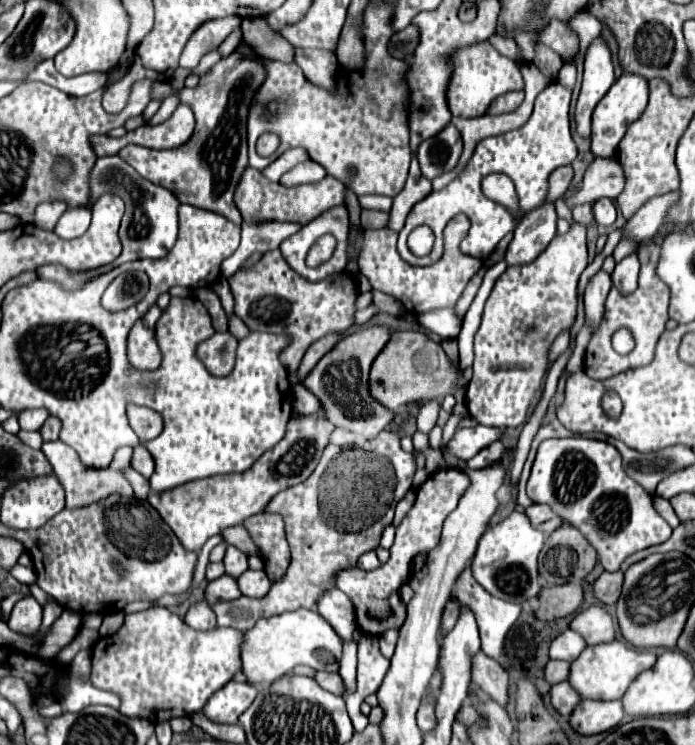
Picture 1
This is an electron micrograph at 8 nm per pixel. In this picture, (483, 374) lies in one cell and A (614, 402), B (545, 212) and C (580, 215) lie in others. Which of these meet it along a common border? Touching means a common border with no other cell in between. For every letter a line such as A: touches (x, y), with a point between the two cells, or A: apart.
A: apart
B: touches (534, 258)
C: touches (581, 224)

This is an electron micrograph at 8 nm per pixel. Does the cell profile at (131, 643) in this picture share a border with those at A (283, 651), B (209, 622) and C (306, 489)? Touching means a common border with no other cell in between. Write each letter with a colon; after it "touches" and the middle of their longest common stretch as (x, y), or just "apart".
A: touches (241, 651)
B: touches (194, 628)
C: touches (229, 627)

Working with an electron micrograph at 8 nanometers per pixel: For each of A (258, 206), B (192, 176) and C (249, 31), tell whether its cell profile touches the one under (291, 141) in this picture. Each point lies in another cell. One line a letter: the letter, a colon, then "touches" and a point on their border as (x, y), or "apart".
A: touches (337, 178)
B: touches (249, 111)
C: touches (280, 61)

